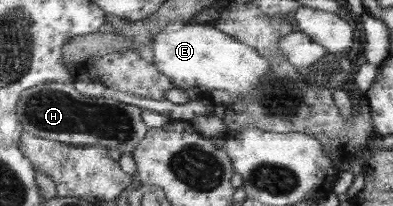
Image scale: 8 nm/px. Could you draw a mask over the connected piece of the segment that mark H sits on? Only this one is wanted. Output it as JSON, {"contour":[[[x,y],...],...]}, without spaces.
{"contour":[[[44,83],[23,91],[17,110],[23,128],[30,135],[68,145],[101,145],[120,153],[134,152],[149,132],[139,106],[114,98],[90,98],[70,83]]]}

